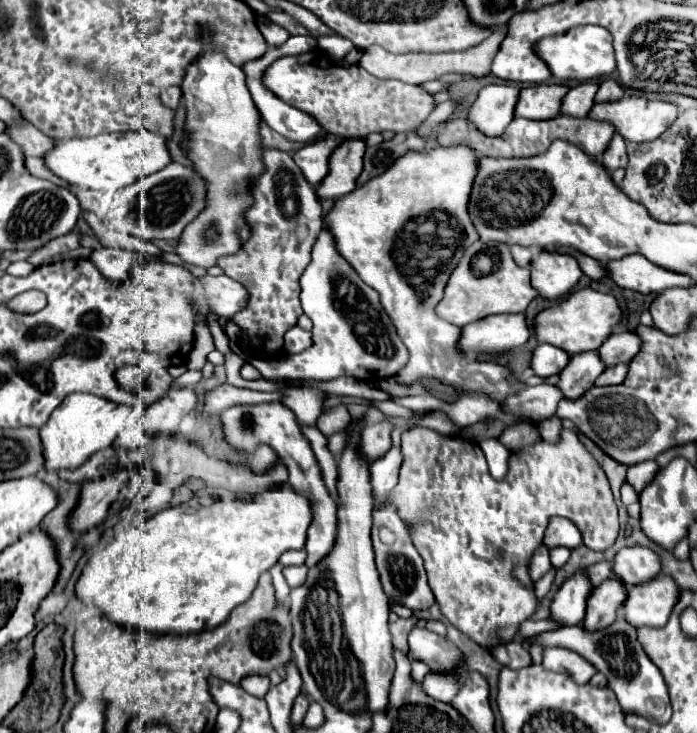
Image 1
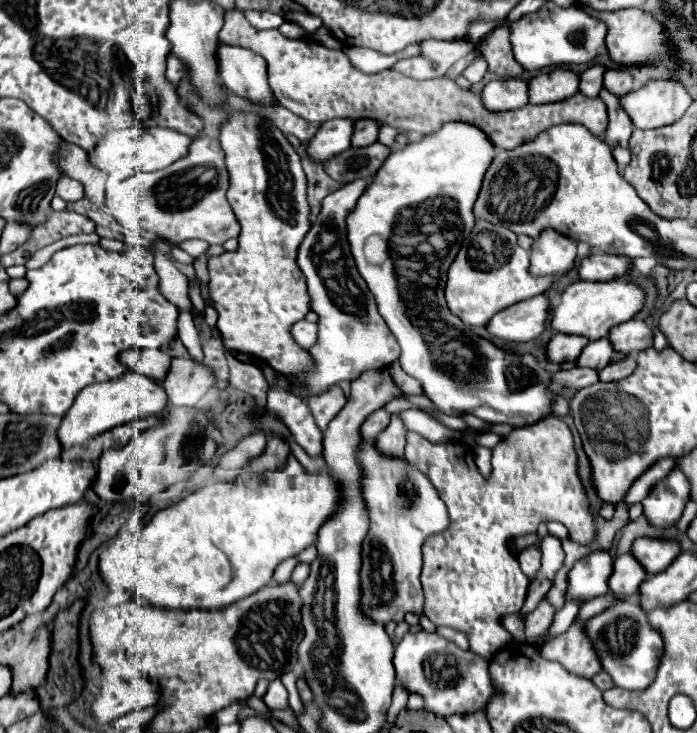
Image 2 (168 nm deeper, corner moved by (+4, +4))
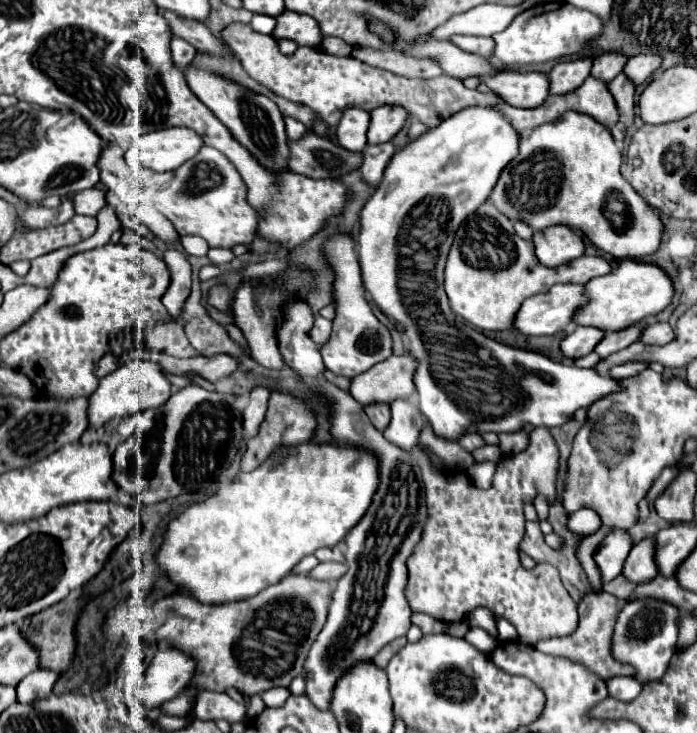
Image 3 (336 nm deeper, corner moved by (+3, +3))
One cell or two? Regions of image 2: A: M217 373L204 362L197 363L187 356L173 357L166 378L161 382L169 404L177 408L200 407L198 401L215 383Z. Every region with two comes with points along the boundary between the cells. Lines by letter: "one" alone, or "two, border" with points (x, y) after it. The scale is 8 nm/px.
A: one

